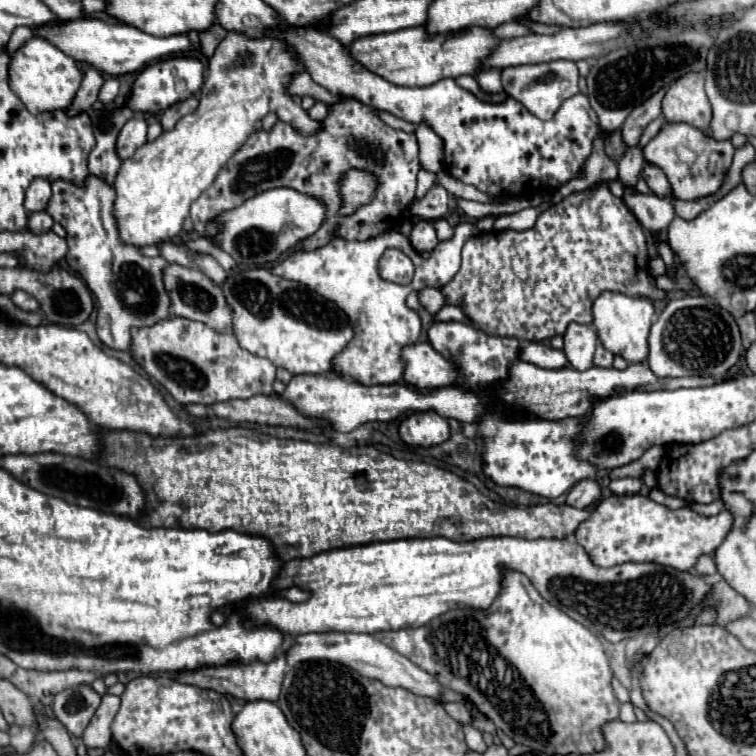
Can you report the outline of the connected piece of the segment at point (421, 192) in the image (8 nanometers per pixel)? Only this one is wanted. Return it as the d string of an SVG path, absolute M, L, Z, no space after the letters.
M421 170L419 176L417 176L417 194L415 194L415 198L423 198L433 186L437 186L437 176L427 172L427 170Z

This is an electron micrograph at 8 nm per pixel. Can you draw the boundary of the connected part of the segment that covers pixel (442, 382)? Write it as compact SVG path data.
M429 342L405 346L401 352L401 362L405 366L403 382L419 390L449 386L457 378L457 368L435 352Z

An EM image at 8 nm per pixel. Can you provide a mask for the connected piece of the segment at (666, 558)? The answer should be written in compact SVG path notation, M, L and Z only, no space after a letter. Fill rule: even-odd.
M609 496L603 498L587 520L583 520L575 538L585 548L593 564L615 566L625 562L653 562L675 570L691 570L699 556L713 554L725 540L733 518L721 510L717 516L701 516L691 508L667 508L649 500L647 496Z

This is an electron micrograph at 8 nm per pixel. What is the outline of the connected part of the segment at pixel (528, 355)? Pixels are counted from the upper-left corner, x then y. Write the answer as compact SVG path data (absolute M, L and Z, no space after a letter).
M523 342L521 360L537 364L541 368L563 368L569 364L563 350L555 350L541 342Z

